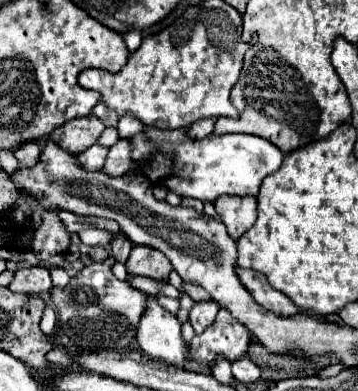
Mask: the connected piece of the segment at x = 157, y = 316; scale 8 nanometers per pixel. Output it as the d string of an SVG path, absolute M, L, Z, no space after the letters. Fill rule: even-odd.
M167 284L164 292L162 294L161 288L157 295L149 295L145 315L141 315L141 323L137 325L137 343L151 359L183 365L189 361L189 355L187 345L181 341L181 323L157 303L157 297L161 295L178 298L180 294L171 284Z

